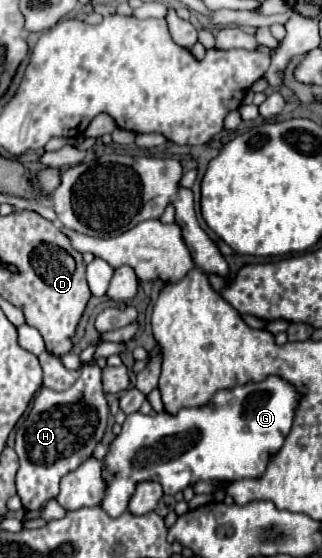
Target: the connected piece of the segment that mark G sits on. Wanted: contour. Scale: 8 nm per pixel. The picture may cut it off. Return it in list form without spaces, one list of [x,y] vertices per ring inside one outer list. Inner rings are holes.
[[[268,376],[262,382],[220,390],[206,406],[182,408],[174,416],[164,410],[156,414],[128,414],[102,460],[106,490],[100,508],[112,518],[120,516],[126,512],[136,484],[144,480],[160,482],[164,494],[174,496],[202,480],[260,478],[268,460],[290,434],[300,398],[302,394],[290,382],[280,376]]]

